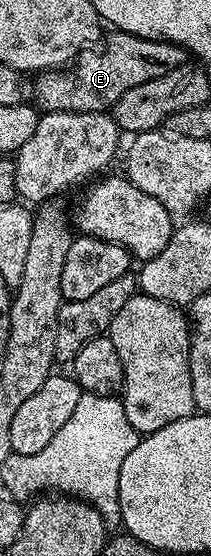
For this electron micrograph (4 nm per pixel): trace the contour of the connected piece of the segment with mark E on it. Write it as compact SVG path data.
M122 30L110 35L96 48L82 50L72 64L60 70L40 71L31 82L32 101L45 112L108 111L123 92L131 92L131 88L147 84L147 80L159 80L159 76L167 76L167 72L175 72L175 68L186 65L187 51L181 46L131 36Z

